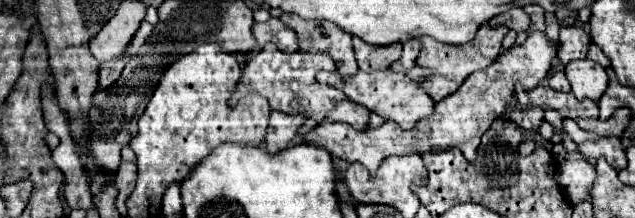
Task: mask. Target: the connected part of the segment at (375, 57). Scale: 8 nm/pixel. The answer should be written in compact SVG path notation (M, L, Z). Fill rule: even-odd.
M352 38L356 60L362 72L372 72L372 70L386 70L394 60L400 58L402 54L402 44L394 42L390 46L372 46L360 38Z

